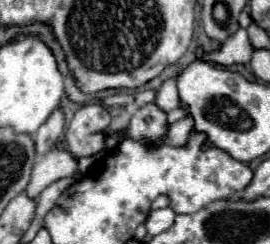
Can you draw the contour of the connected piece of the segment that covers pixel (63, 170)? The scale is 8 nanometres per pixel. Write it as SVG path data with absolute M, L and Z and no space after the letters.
M51 150L35 164L25 194L29 198L37 198L43 188L47 188L49 184L53 184L53 182L57 182L61 178L79 180L77 162L75 162L75 158L69 152Z

